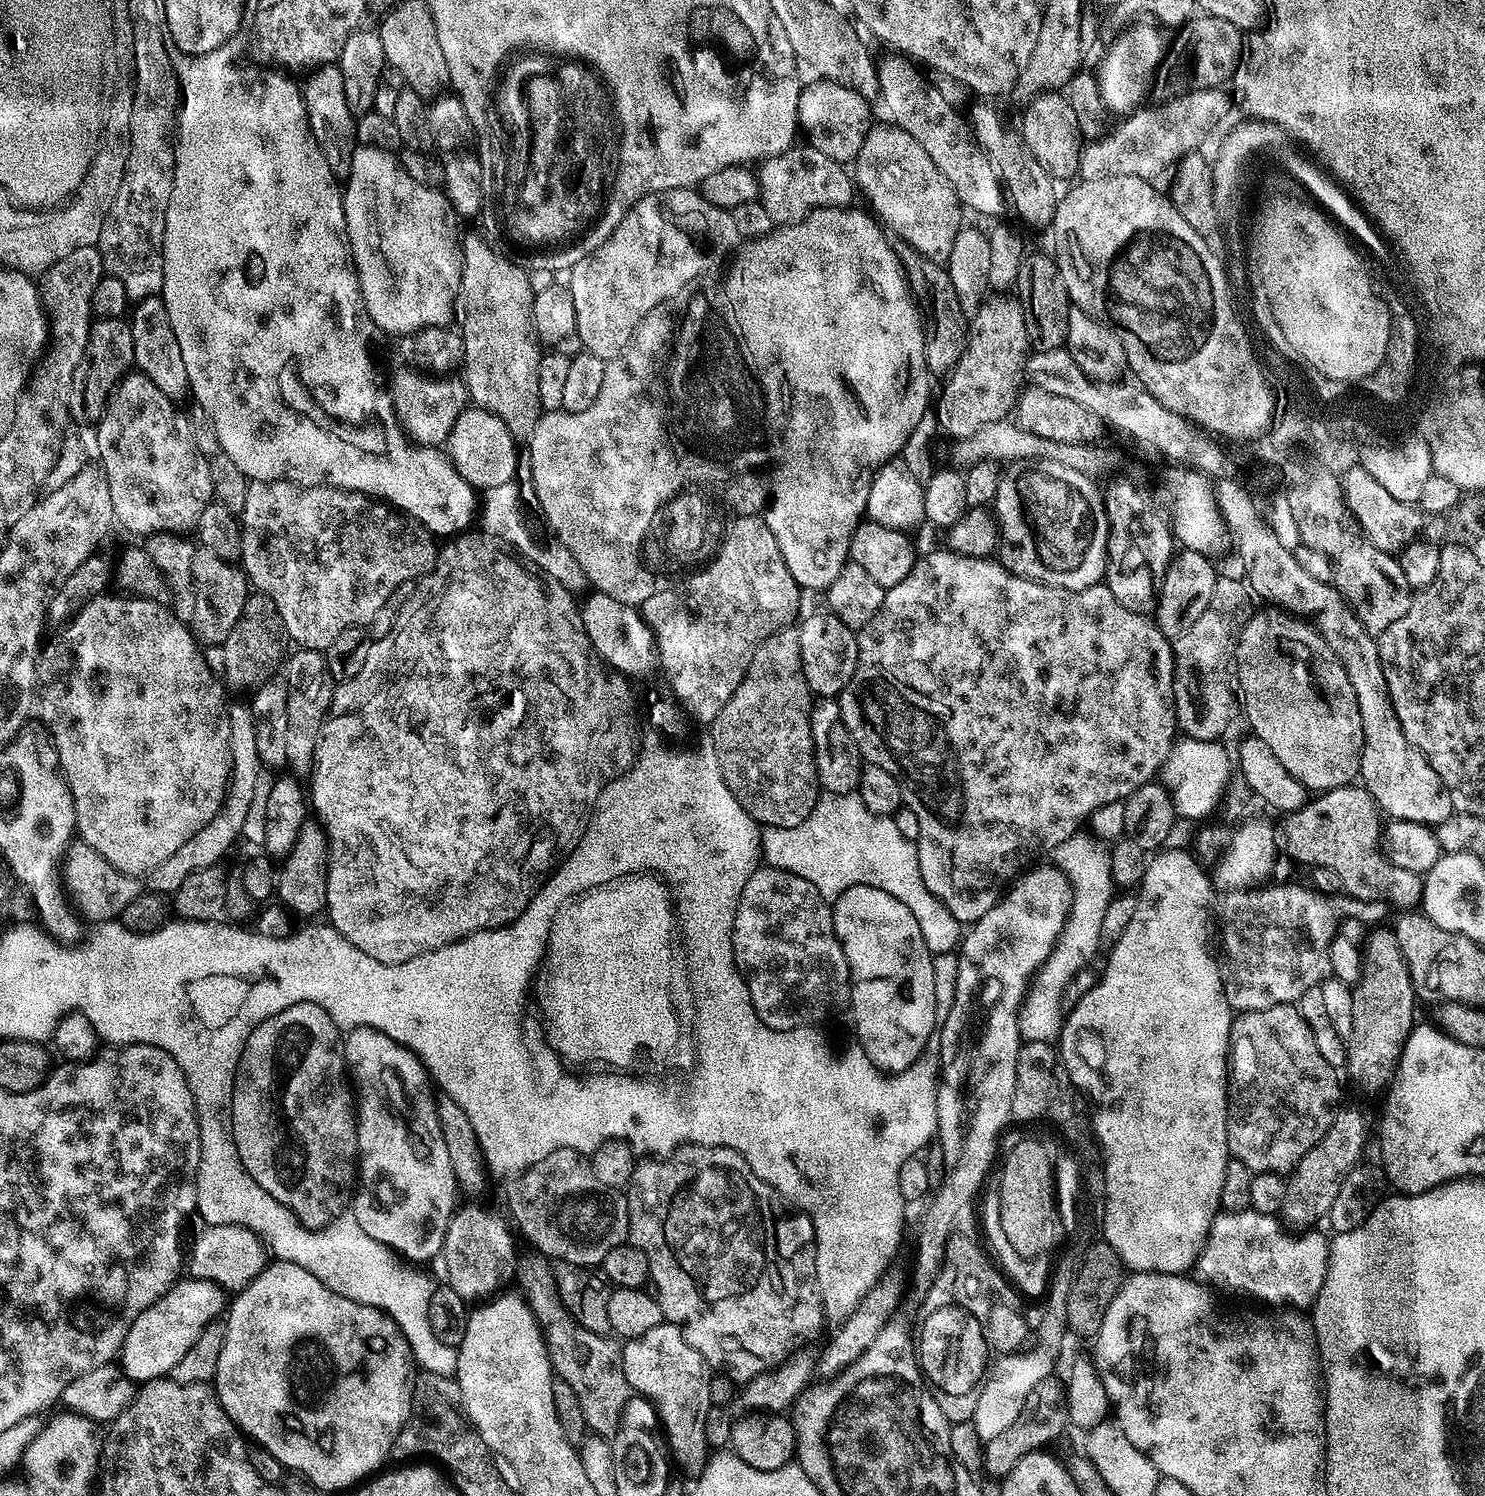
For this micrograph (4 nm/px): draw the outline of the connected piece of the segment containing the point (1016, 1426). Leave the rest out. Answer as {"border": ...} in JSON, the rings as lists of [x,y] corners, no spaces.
{"border":[[[1055,1378],[1038,1382],[1026,1395],[1026,1402],[1018,1413],[1018,1418],[998,1437],[990,1438],[984,1445],[984,1472],[992,1478],[1003,1478],[1024,1456],[1031,1456],[1043,1444],[1056,1440],[1066,1429],[1066,1388]]]}

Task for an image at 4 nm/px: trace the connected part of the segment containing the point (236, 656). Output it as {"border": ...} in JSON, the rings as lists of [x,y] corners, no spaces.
{"border":[[[253,591],[242,606],[238,622],[234,622],[234,630],[226,634],[222,645],[223,683],[229,689],[232,687],[234,691],[245,694],[260,688],[277,675],[276,667],[279,664],[281,667],[286,656],[284,644],[286,645],[286,633],[278,614],[278,606],[274,606],[274,602],[270,602],[270,598],[266,598],[261,592]]]}

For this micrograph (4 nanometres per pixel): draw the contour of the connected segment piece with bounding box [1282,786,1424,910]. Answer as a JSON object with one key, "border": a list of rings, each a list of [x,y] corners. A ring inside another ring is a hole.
{"border":[[[1363,786],[1335,788],[1309,799],[1296,812],[1283,817],[1282,848],[1300,864],[1330,866],[1340,879],[1341,889],[1349,897],[1382,900],[1396,910],[1412,910],[1421,903],[1424,882],[1417,873],[1402,870],[1385,860],[1372,845],[1372,795]],[[1332,812],[1336,812],[1332,816]],[[1344,812],[1344,813],[1340,813]]]}

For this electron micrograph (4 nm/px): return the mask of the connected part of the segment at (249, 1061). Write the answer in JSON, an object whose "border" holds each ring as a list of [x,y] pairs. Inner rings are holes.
{"border":[[[298,1002],[278,1014],[274,1014],[266,1022],[262,1022],[250,1034],[246,1046],[240,1055],[240,1064],[236,1068],[236,1084],[232,1087],[232,1133],[234,1146],[238,1146],[238,1158],[242,1158],[242,1166],[266,1194],[278,1198],[308,1228],[324,1228],[335,1216],[341,1215],[349,1207],[354,1185],[358,1180],[358,1153],[356,1151],[356,1109],[354,1092],[346,1079],[346,1065],[342,1051],[342,1032],[336,1024],[314,1002]]]}

